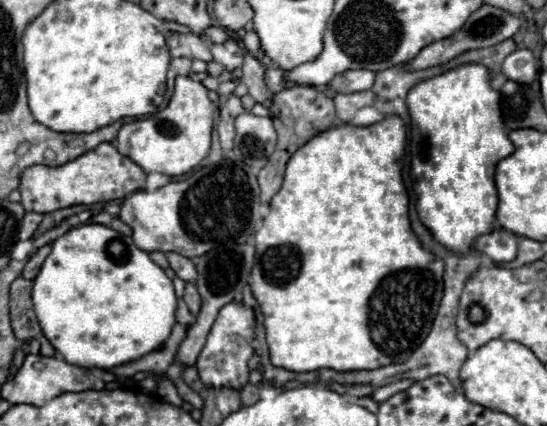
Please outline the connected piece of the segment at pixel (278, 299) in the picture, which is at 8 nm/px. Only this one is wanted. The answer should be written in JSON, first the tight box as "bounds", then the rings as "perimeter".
{"bounds":[250,116,444,372],"perimeter":[[[386,116],[384,120],[370,126],[334,126],[316,134],[308,144],[300,146],[286,166],[286,176],[282,188],[270,202],[270,212],[264,218],[262,228],[256,232],[256,260],[252,268],[250,288],[258,300],[264,314],[266,342],[270,348],[270,360],[278,368],[288,368],[292,372],[310,372],[320,368],[334,368],[340,372],[346,370],[374,370],[386,364],[404,362],[410,354],[424,342],[428,336],[434,316],[438,312],[442,292],[444,292],[444,262],[432,252],[422,248],[420,240],[412,232],[410,214],[408,214],[408,192],[402,182],[402,154],[406,146],[406,128],[402,118]]]}

